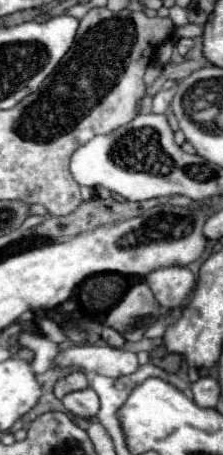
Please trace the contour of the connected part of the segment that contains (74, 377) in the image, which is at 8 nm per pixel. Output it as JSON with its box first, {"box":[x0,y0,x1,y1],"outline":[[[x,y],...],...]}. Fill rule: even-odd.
{"box":[54,371,88,399],"outline":[[[74,371],[74,373],[70,373],[68,377],[64,377],[56,383],[54,395],[58,399],[62,399],[64,395],[68,395],[72,391],[82,391],[82,389],[88,389],[88,377],[82,371]]]}

